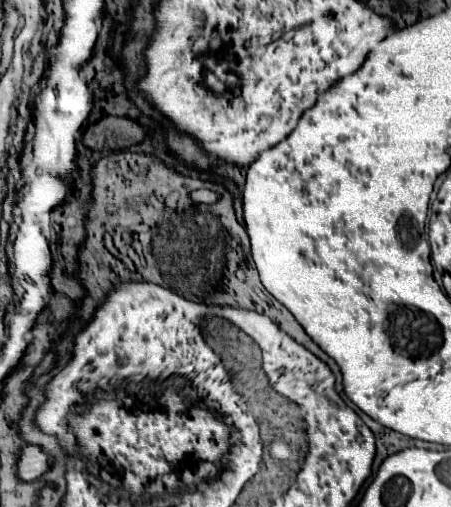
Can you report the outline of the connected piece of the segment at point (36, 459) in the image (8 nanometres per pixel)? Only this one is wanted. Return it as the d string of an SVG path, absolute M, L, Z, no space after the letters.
M27 445L23 447L23 453L19 457L17 469L19 469L19 479L23 481L37 481L45 473L49 473L53 467L53 459L49 453L43 451L39 445Z

